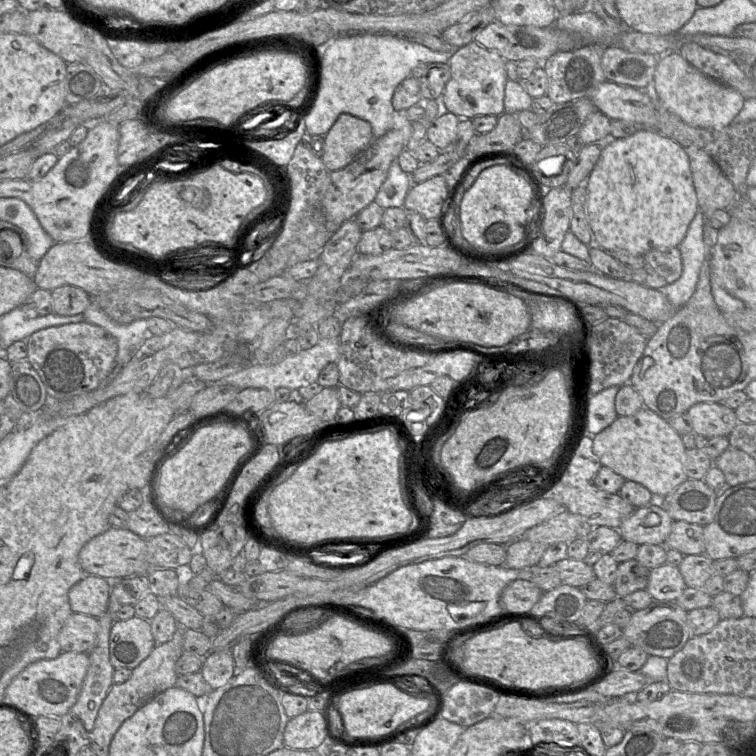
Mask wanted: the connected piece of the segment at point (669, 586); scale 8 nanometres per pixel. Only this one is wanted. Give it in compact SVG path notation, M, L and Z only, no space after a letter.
M664 563L650 570L646 590L655 602L674 602L686 588L677 566Z

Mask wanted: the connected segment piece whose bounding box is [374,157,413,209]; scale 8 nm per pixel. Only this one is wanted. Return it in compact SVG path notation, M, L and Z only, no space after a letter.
M397 157L392 161L374 201L384 209L404 207L405 197L412 184L411 176L401 169Z

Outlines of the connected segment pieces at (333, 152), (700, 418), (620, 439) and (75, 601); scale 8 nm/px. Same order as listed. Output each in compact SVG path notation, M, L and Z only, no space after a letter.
M342 113L325 135L322 161L329 171L340 170L366 149L374 139L368 121Z
M700 402L690 407L687 414L692 422L693 432L708 439L728 437L738 423L735 411L722 402Z
M643 401L643 407L640 408L636 413L629 415L629 416L618 416L609 426L607 426L605 429L603 429L601 432L597 433L596 435L594 435L593 438L593 452L595 453L595 455L599 458L601 465L607 466L610 469L612 469L614 472L616 472L617 474L621 475L625 480L631 480L637 483L640 483L641 485L643 485L644 487L646 487L652 494L654 494L655 496L667 496L668 494L670 494L675 488L677 488L680 484L682 484L684 481L686 481L688 479L688 477L685 474L684 471L684 458L685 458L685 452L686 452L686 448L683 444L682 441L682 436L680 436L668 423L668 421L664 420L663 418L661 418L658 414L656 414L654 411L652 411L651 409L647 408L644 406L644 401Z
M85 575L68 591L72 613L100 616L108 607L110 590L111 581L96 575Z

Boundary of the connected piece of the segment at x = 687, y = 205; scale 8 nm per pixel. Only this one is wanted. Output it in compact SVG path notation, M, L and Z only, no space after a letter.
M639 128L633 135L624 138L610 136L586 178L586 189L593 242L605 251L626 250L645 255L652 249L678 247L699 208L685 149L655 129Z

